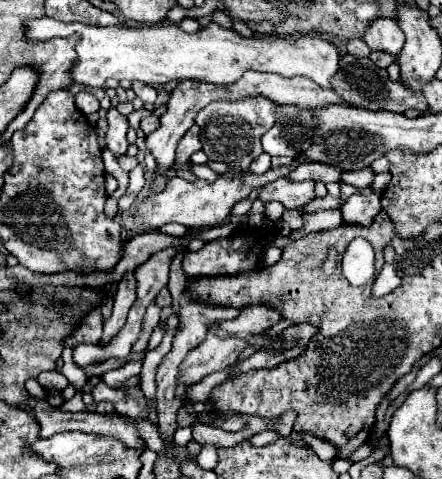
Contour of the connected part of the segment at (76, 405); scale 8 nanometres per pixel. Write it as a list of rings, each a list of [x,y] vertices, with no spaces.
[[[76,391],[76,395],[74,395],[70,401],[66,401],[60,409],[62,409],[62,411],[72,411],[72,413],[76,413],[76,411],[86,413],[86,411],[88,411],[88,407],[86,407],[84,401],[82,401],[82,393],[80,393],[80,391]]]

